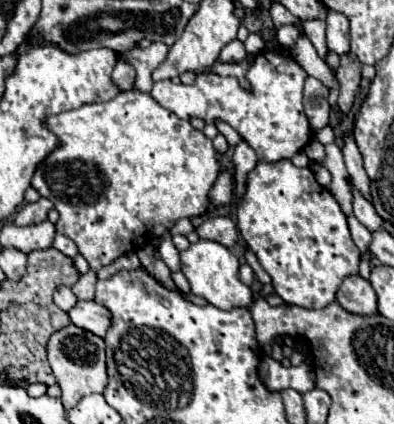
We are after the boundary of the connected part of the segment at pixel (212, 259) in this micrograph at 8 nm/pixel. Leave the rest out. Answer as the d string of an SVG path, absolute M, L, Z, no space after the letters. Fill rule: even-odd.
M197 240L195 244L189 244L187 250L181 250L181 272L191 284L191 292L195 296L203 296L209 304L221 308L221 310L231 310L231 308L247 308L253 298L249 286L245 286L239 280L239 260L233 256L225 246L213 240Z

